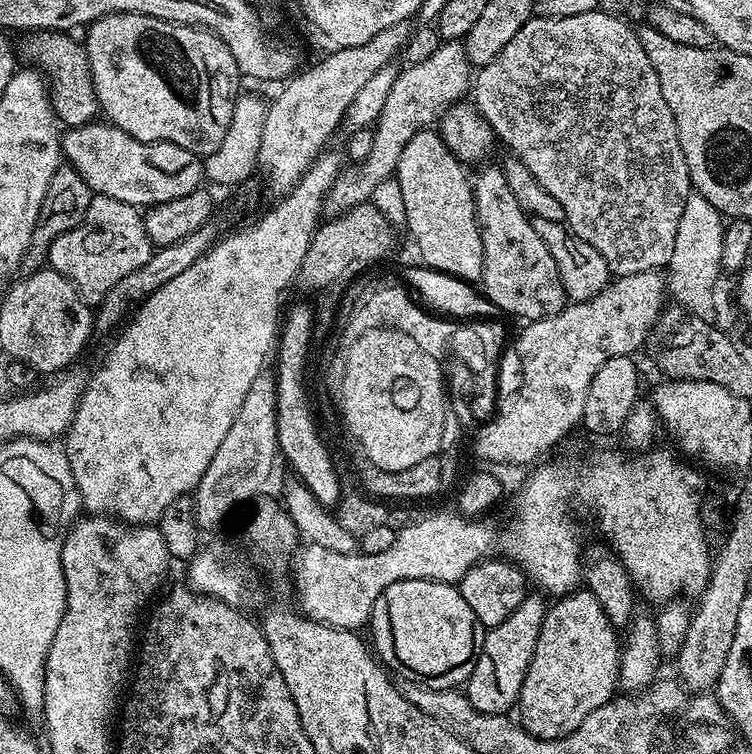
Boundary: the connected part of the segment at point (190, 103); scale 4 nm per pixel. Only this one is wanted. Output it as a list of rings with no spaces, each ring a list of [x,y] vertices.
[[[109,12],[101,20],[87,25],[86,32],[88,32],[88,37],[83,37],[82,43],[84,49],[88,51],[90,74],[94,78],[94,90],[100,103],[100,111],[115,127],[142,142],[170,142],[174,146],[182,146],[186,150],[190,150],[195,156],[201,158],[214,154],[214,150],[218,150],[218,146],[222,146],[222,138],[226,138],[226,130],[230,126],[230,118],[236,105],[238,95],[236,87],[239,86],[240,80],[242,81],[240,67],[234,62],[234,54],[230,54],[226,42],[219,40],[207,28],[191,24],[175,24],[169,20],[159,20],[153,16],[134,14],[133,12]]]

